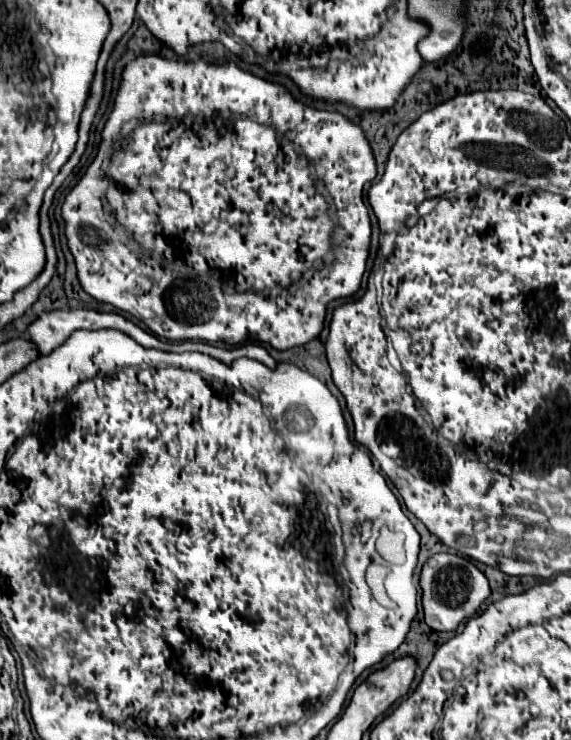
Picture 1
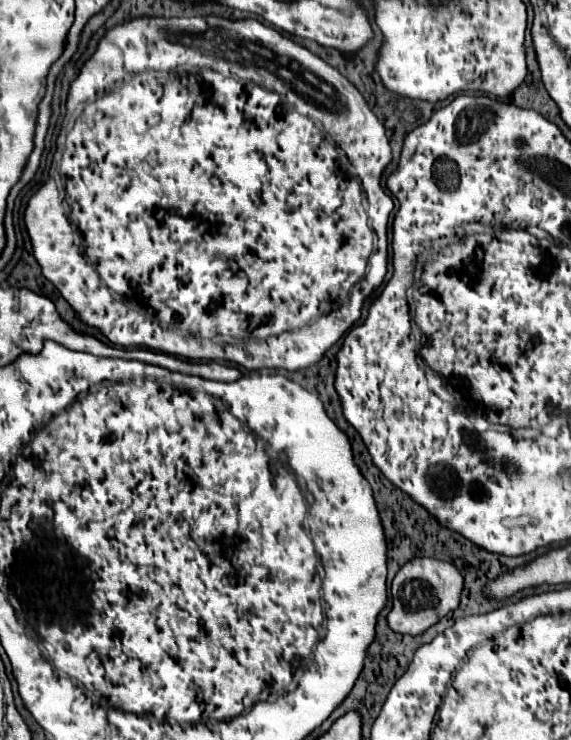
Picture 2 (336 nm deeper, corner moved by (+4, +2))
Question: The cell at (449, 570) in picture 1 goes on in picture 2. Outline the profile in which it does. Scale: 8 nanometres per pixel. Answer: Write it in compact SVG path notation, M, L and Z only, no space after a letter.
M415 558L407 562L391 582L391 610L387 614L387 624L393 632L417 636L429 626L437 624L443 616L459 606L459 596L463 590L463 576L451 562Z

